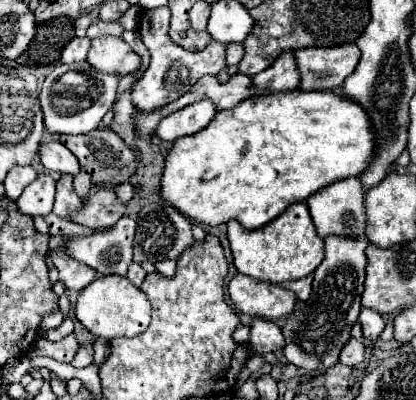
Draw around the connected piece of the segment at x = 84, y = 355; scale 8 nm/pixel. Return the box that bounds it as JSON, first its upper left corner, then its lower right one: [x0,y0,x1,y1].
[73,344,93,368]

